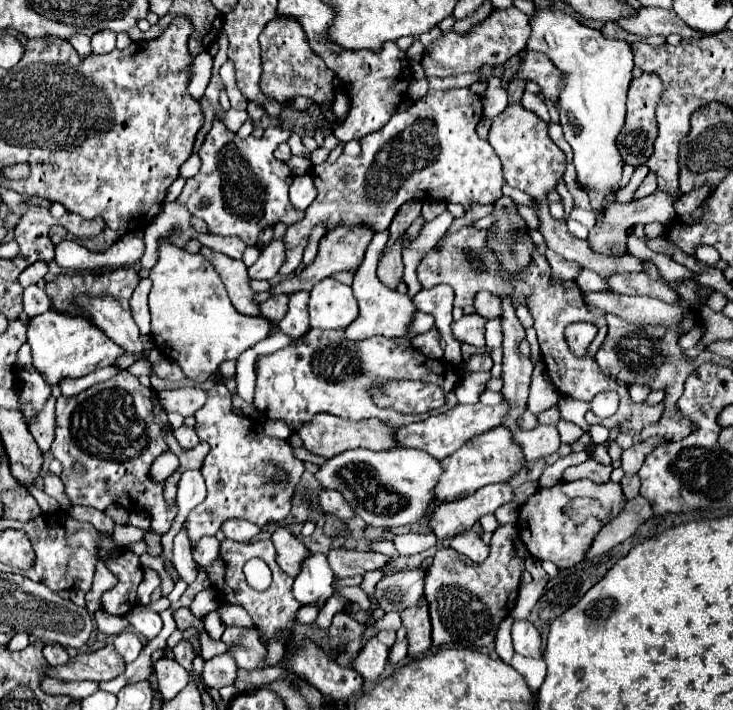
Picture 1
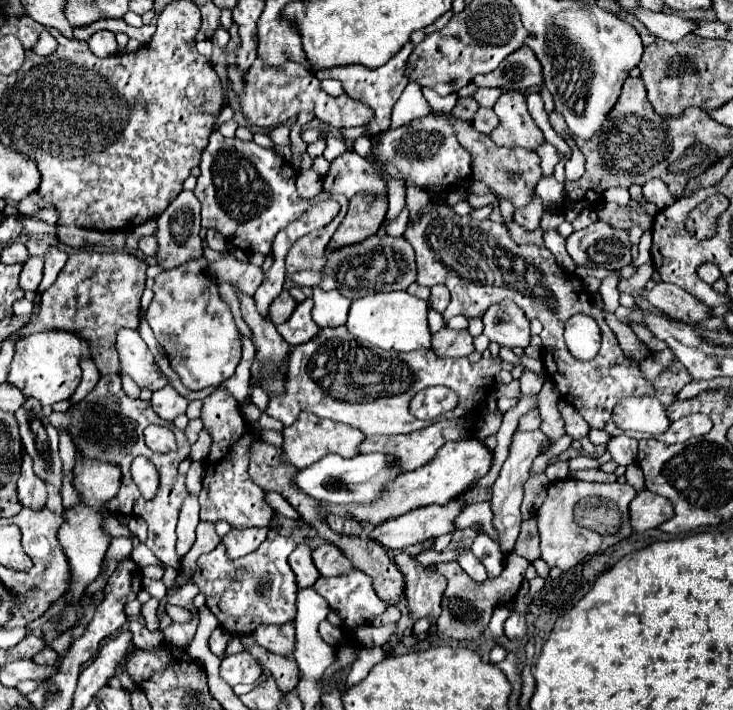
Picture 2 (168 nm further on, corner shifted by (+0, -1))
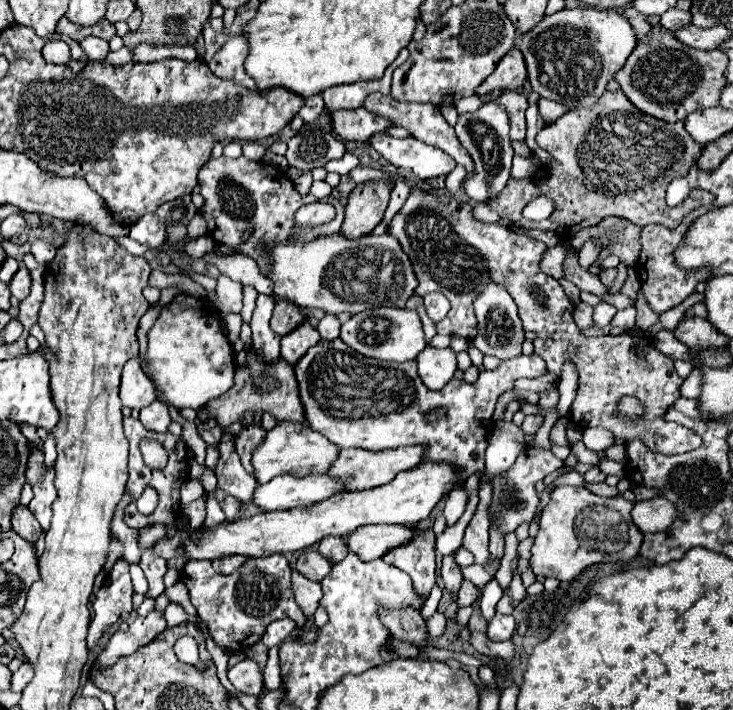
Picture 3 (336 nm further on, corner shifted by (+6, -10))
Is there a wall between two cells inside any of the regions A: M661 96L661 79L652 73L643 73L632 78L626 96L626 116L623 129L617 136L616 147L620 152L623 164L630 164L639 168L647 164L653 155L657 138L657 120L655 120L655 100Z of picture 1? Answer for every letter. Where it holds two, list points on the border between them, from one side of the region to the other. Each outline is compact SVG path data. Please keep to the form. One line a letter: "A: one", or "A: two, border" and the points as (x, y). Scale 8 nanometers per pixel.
A: one

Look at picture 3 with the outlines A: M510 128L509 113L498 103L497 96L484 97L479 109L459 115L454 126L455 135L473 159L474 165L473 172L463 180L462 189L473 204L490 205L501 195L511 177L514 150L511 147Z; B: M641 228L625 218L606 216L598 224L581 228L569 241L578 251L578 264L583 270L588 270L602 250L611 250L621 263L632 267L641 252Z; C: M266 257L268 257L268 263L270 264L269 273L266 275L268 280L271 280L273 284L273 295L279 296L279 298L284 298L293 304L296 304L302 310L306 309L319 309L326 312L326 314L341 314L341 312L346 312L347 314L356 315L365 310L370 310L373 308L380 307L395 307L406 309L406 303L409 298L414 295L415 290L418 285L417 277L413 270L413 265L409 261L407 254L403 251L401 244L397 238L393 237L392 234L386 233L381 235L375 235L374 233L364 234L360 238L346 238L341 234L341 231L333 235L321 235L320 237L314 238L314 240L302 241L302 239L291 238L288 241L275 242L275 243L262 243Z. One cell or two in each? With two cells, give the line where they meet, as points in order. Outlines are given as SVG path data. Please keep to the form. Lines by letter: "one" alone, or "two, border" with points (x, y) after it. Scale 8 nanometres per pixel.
A: one
B: two, border (577, 250), (588, 240), (591, 240), (600, 250)
C: one

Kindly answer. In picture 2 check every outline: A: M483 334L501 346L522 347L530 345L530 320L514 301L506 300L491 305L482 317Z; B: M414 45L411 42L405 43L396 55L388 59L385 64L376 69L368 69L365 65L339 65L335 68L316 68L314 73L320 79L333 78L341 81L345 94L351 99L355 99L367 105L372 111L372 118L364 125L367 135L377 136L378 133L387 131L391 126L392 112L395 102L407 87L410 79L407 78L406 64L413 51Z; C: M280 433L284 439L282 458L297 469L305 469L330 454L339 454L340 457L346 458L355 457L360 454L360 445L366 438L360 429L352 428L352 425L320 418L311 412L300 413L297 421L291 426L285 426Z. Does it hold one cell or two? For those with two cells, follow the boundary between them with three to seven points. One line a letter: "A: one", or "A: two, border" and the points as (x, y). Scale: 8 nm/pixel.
A: one
B: one
C: one

